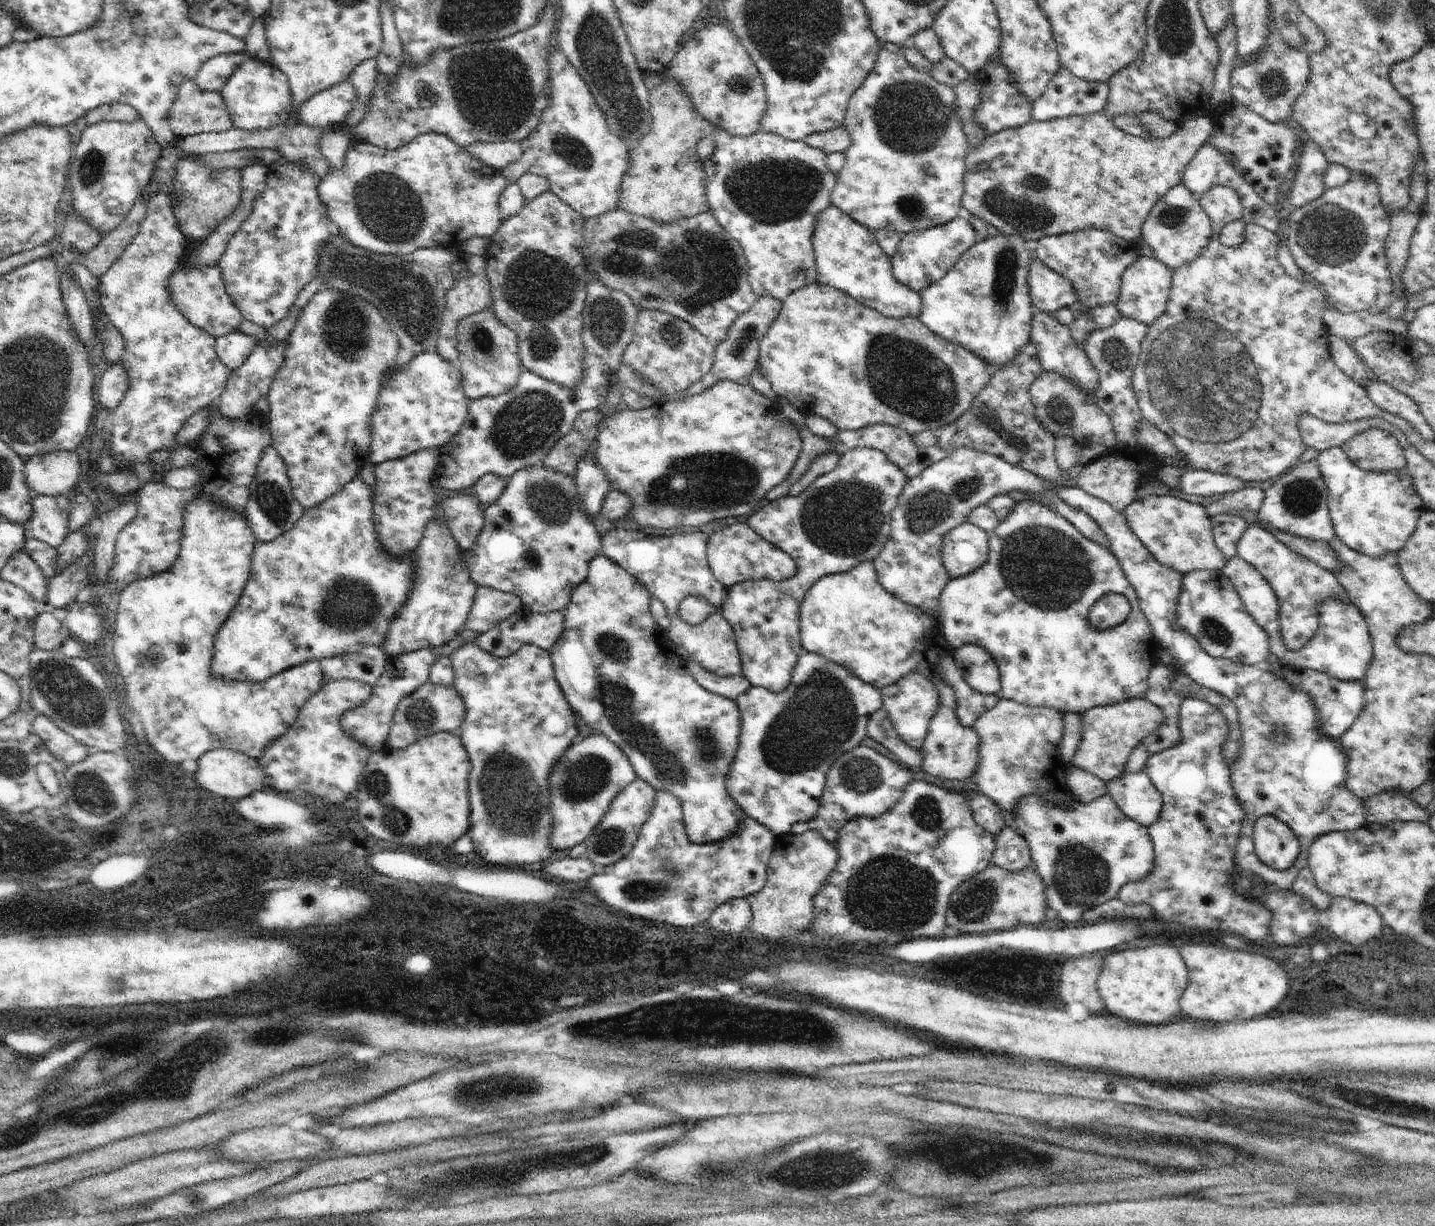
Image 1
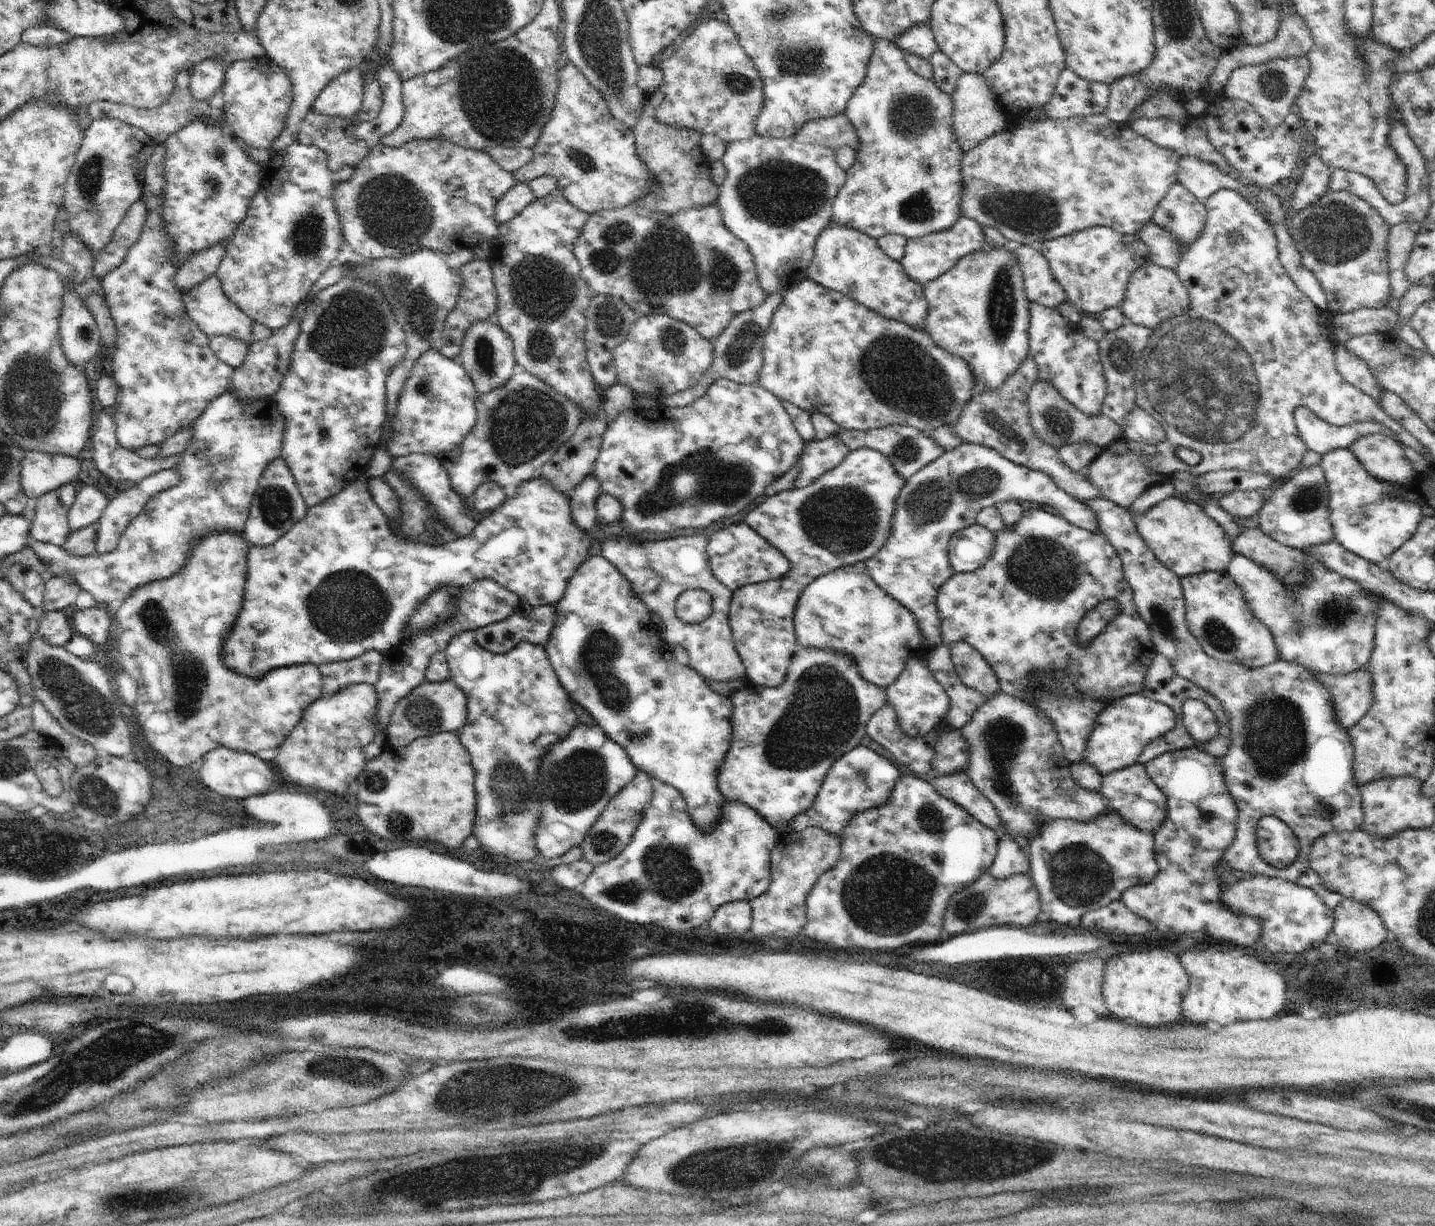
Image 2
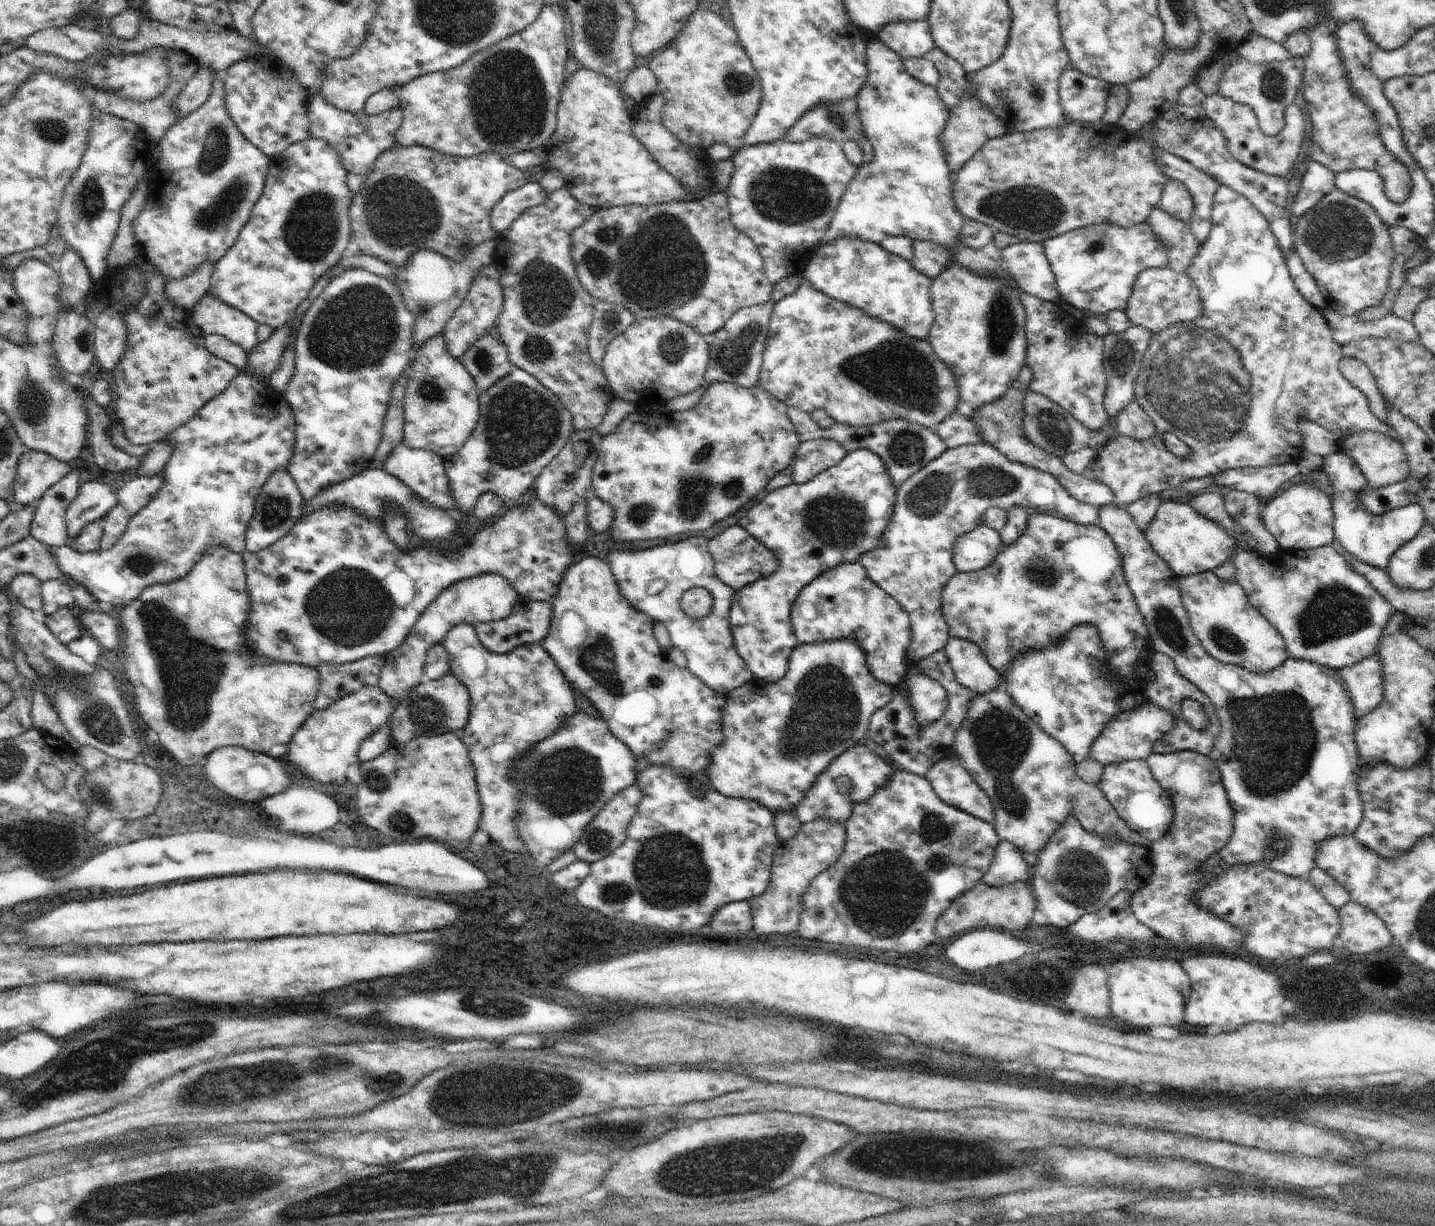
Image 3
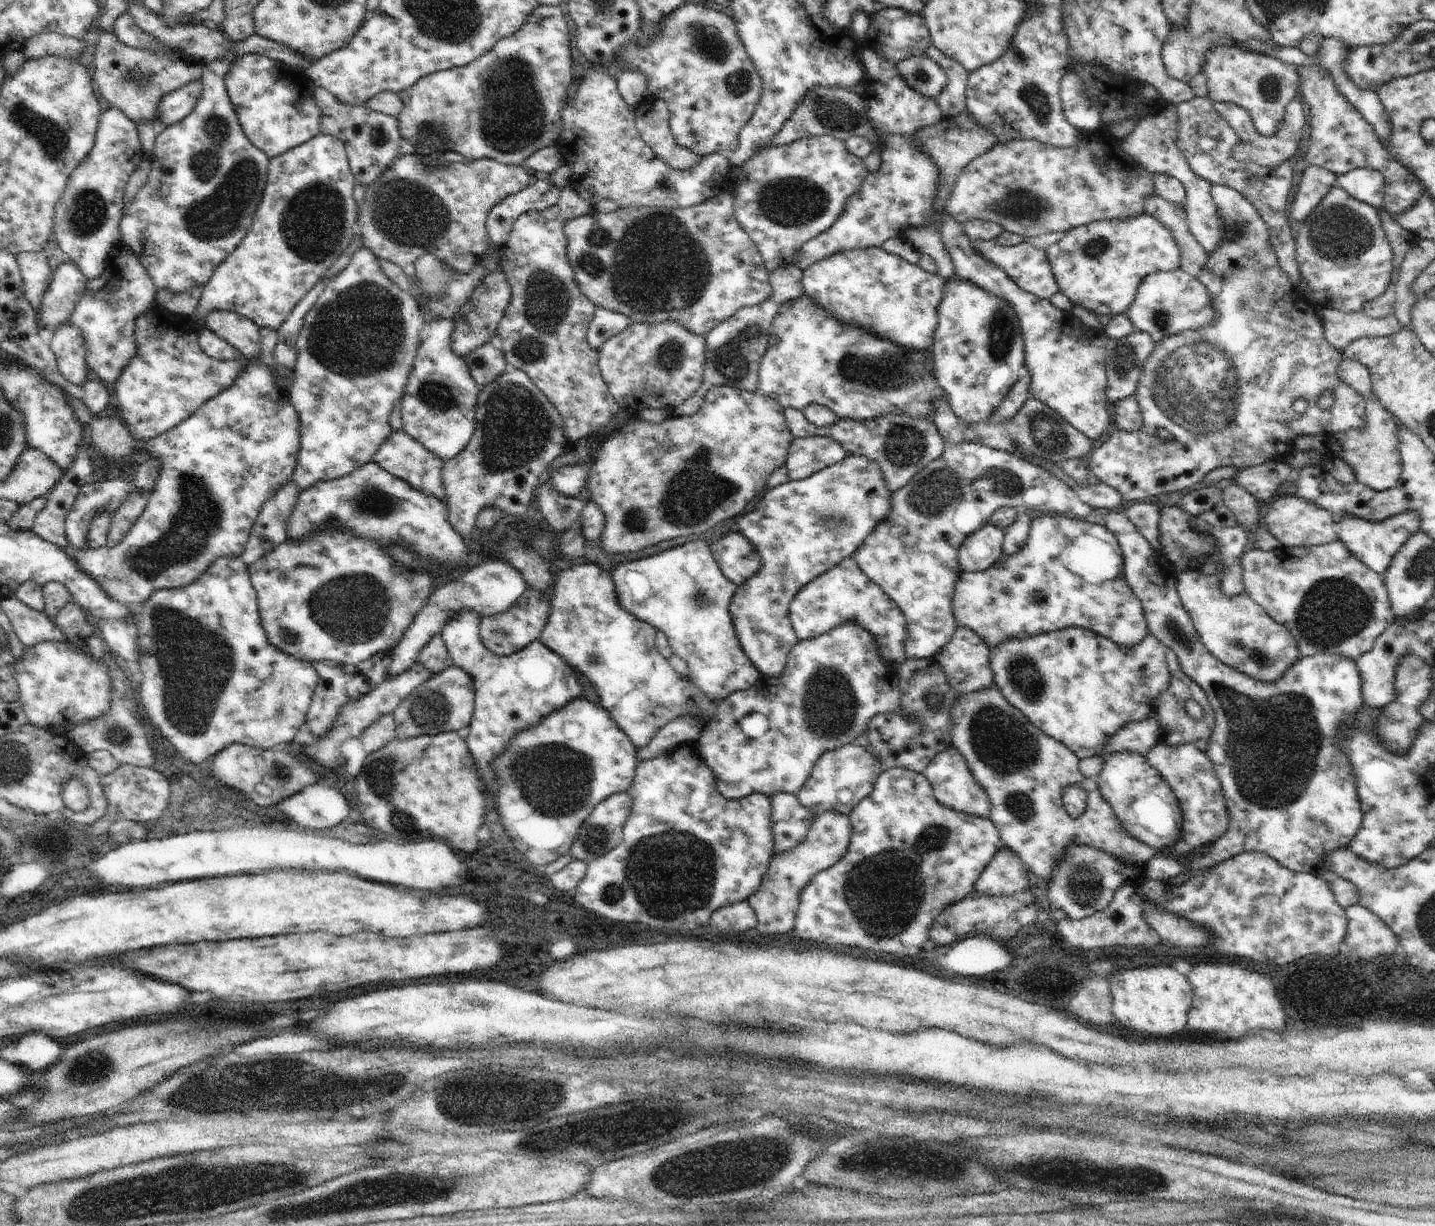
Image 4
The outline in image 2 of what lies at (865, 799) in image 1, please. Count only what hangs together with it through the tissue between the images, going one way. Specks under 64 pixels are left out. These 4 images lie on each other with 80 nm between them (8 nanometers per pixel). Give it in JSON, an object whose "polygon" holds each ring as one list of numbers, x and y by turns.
{"polygon":[[856,746,837,762,834,762,834,765,824,776,818,796,812,802,810,810,798,814,789,827,792,832,801,832,810,826,818,826,818,828,826,830,828,834,841,836,848,822,856,814,860,814,868,808,874,808,874,806,882,806,882,802,886,802,886,798,890,798,892,790,896,787,896,782,902,776,898,766,894,766,884,756,876,754,870,747]]}

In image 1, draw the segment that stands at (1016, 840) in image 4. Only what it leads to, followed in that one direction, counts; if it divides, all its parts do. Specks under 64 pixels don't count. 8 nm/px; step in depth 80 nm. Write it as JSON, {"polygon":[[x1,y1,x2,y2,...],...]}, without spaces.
{"polygon":[[1001,697,992,710,986,710,972,726,980,738,978,768,972,774,978,790,996,802,1007,814,1014,814,1014,806,1022,796,1044,796,1058,804,1072,800,1066,788,1066,763,1060,755,1064,736,1064,716,1054,708,1025,706]]}

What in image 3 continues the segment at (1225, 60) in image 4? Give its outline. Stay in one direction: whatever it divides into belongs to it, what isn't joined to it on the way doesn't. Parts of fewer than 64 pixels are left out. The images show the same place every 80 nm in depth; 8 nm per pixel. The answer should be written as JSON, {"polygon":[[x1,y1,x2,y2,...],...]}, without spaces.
{"polygon":[[1294,57,1285,61,1251,63,1241,58,1237,63,1228,62,1217,92,1234,102,1250,106,1257,116,1262,134,1277,135,1285,125,1285,110,1300,95,1305,59]]}

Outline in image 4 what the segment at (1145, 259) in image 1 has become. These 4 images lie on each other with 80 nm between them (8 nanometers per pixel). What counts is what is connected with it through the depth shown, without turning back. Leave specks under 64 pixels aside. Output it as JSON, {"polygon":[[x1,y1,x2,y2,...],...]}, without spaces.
{"polygon":[[1181,269,1152,272,1142,280,1127,318,1136,331,1150,334,1150,338,1158,344,1168,336,1204,330,1210,322,1214,322,1214,306,1206,286,1194,275]]}

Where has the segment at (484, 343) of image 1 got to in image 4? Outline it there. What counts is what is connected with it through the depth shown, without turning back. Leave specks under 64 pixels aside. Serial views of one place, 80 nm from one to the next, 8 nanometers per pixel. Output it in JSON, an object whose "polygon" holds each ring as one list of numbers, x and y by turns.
{"polygon":[[495,339,486,342,484,346,479,346,474,352,464,355,462,360,468,364,472,378,481,387,488,386,509,370,505,354,502,354]]}

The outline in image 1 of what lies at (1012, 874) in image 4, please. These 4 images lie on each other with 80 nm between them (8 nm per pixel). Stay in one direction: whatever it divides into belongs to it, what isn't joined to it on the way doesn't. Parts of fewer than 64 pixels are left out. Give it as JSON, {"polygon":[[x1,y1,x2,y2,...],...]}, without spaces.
{"polygon":[[1012,824,996,837,997,849,991,864,1008,872,1018,872,1032,866,1030,846]]}

